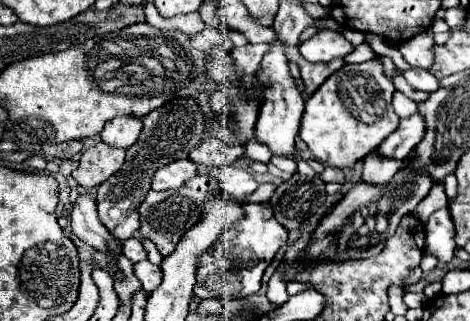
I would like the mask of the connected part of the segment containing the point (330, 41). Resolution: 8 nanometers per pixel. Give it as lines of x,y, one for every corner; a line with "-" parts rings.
323,29
315,33
311,39
299,45
301,55
307,61
331,61
335,57
343,57
353,51
353,45
337,31

